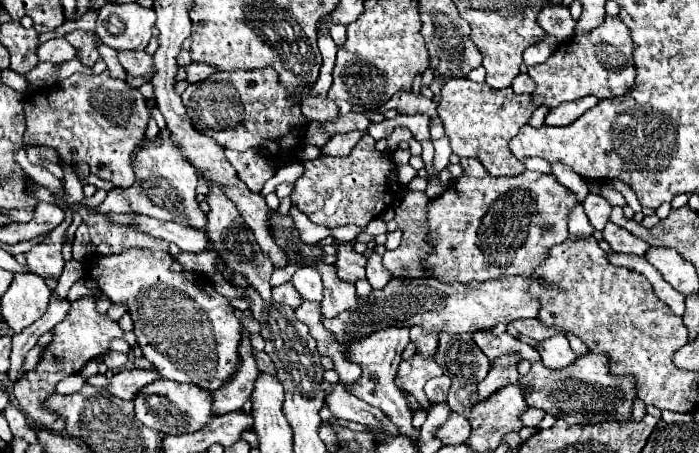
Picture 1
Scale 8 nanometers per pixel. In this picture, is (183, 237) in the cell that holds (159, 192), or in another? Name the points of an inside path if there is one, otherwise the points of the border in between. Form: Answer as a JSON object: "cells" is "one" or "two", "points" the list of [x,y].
{"cells":"two","points":[[109,214],[139,213],[158,218],[159,220],[173,221],[183,224],[183,226],[202,228],[206,231]]}

